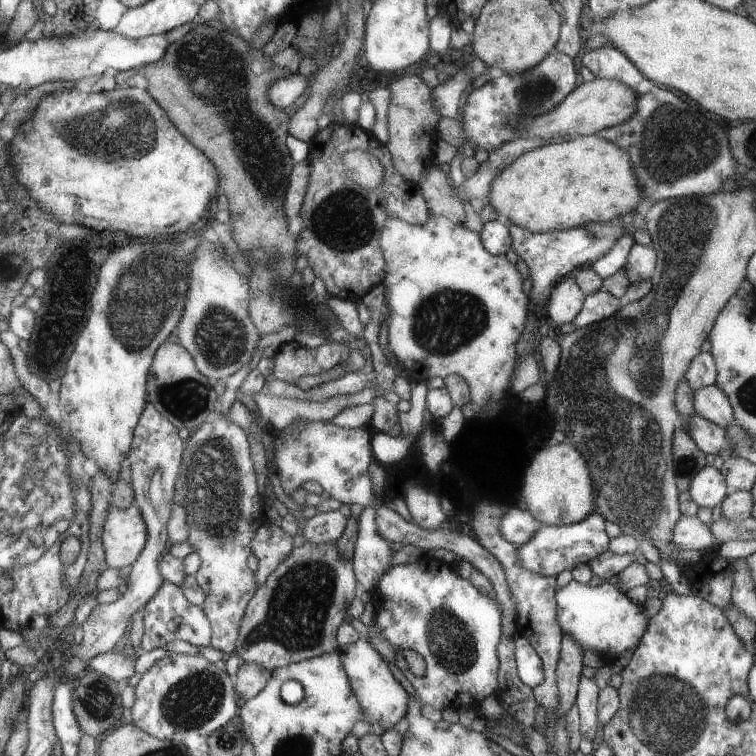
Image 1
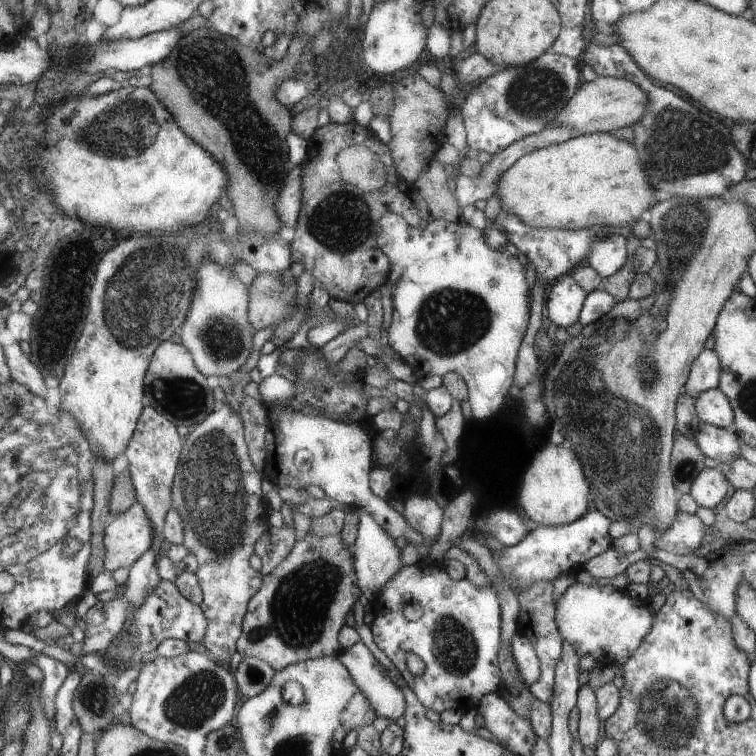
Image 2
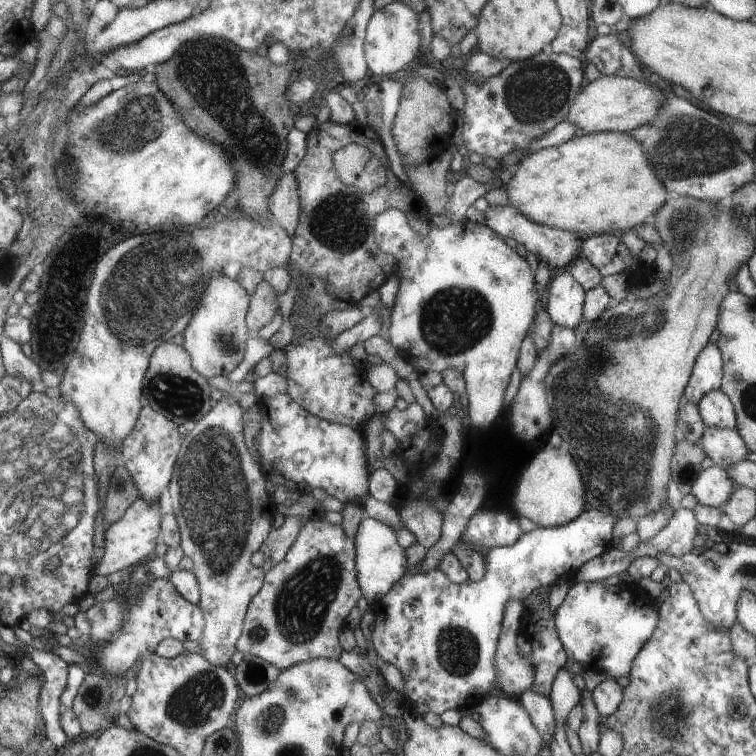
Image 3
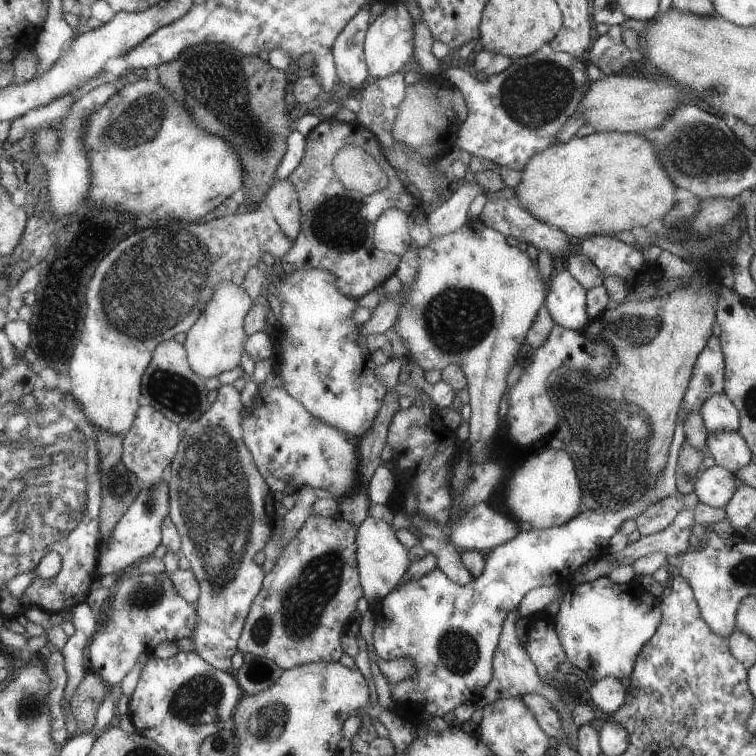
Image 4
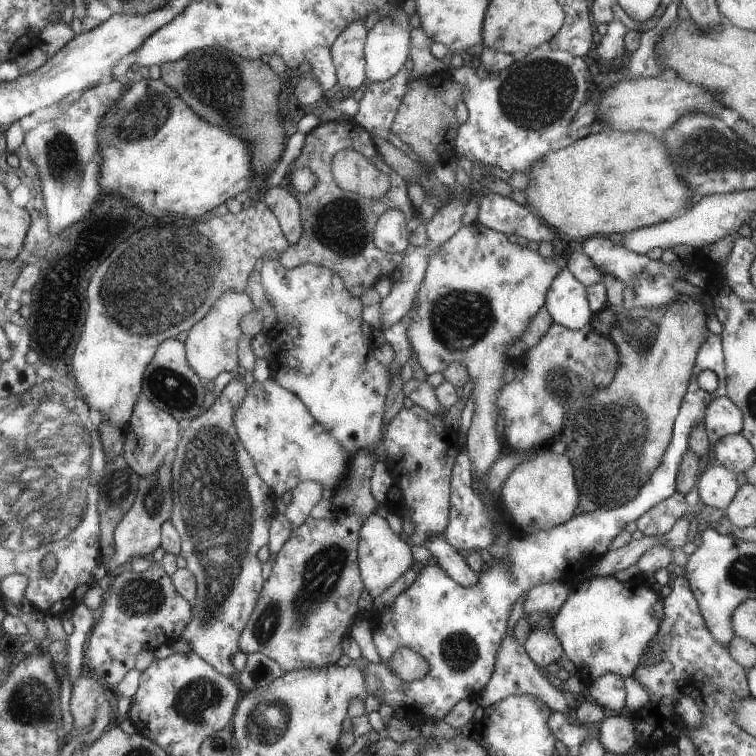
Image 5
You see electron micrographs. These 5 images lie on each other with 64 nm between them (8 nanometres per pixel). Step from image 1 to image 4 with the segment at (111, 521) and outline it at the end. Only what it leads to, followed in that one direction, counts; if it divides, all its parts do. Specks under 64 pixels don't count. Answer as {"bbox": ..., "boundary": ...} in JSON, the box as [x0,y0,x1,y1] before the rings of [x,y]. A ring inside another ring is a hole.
{"bbox":[99,480,168,577],"boundary":[[[163,480],[148,489],[140,489],[123,516],[111,529],[108,543],[100,557],[99,577],[105,574],[122,573],[131,570],[139,560],[150,558],[155,547],[160,543],[160,526],[168,514],[168,484]]]}

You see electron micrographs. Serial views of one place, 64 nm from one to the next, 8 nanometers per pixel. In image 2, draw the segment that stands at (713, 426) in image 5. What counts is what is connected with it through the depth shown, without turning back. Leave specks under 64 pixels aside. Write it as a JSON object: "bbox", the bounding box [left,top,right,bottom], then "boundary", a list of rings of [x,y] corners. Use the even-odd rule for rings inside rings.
{"bbox":[694,388,735,429],"boundary":[[[717,388],[705,390],[694,400],[697,417],[703,424],[730,429],[735,418],[732,404],[723,391]]]}

